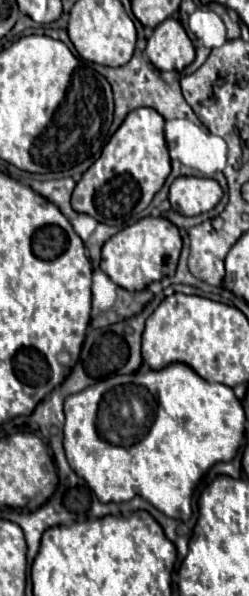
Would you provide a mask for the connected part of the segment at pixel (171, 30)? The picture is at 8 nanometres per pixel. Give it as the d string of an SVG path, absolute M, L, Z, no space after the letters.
M166 18L154 28L144 52L158 70L176 72L182 72L196 56L192 40L176 18Z

